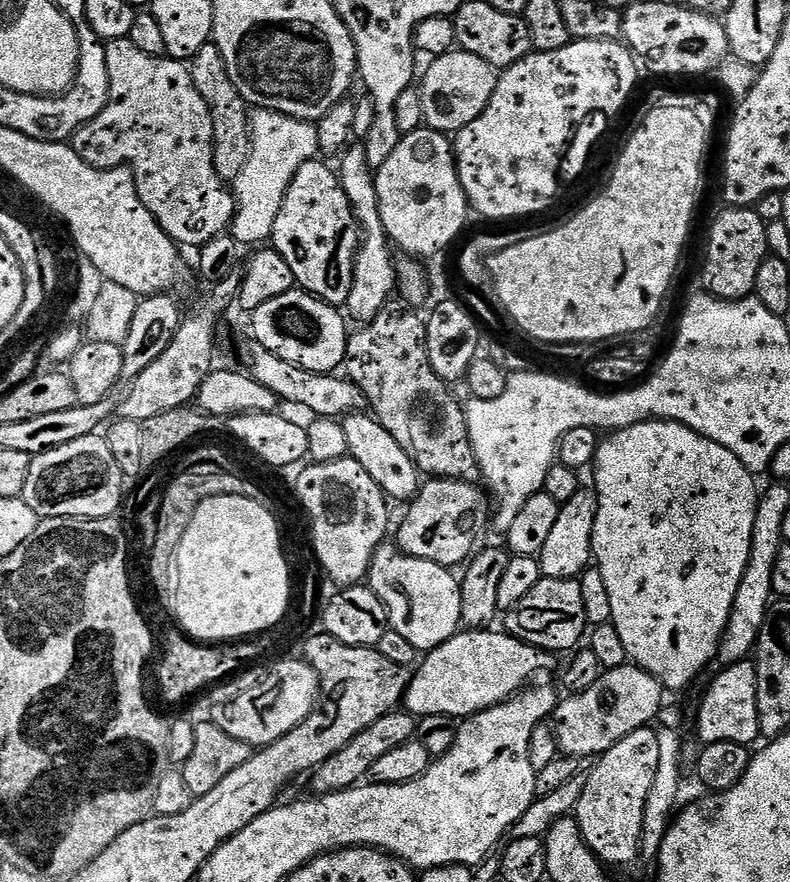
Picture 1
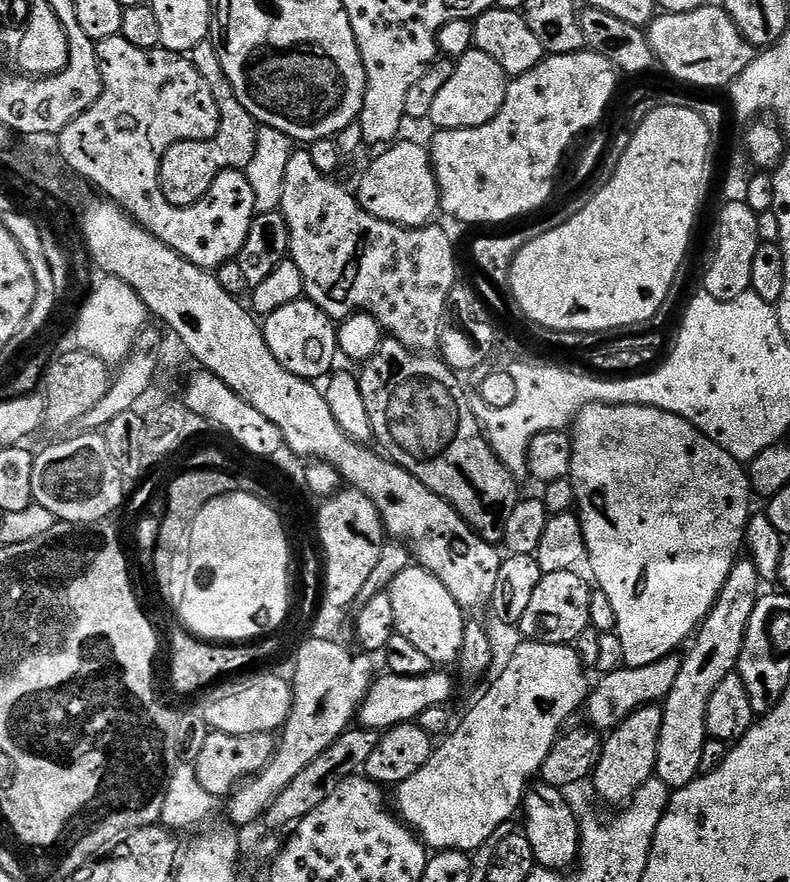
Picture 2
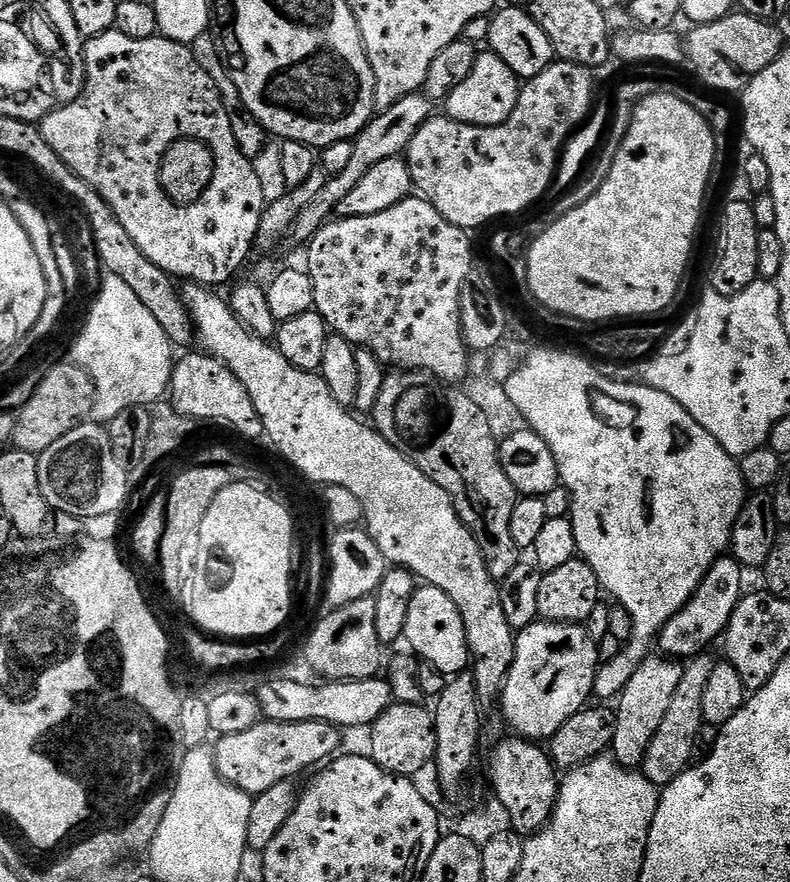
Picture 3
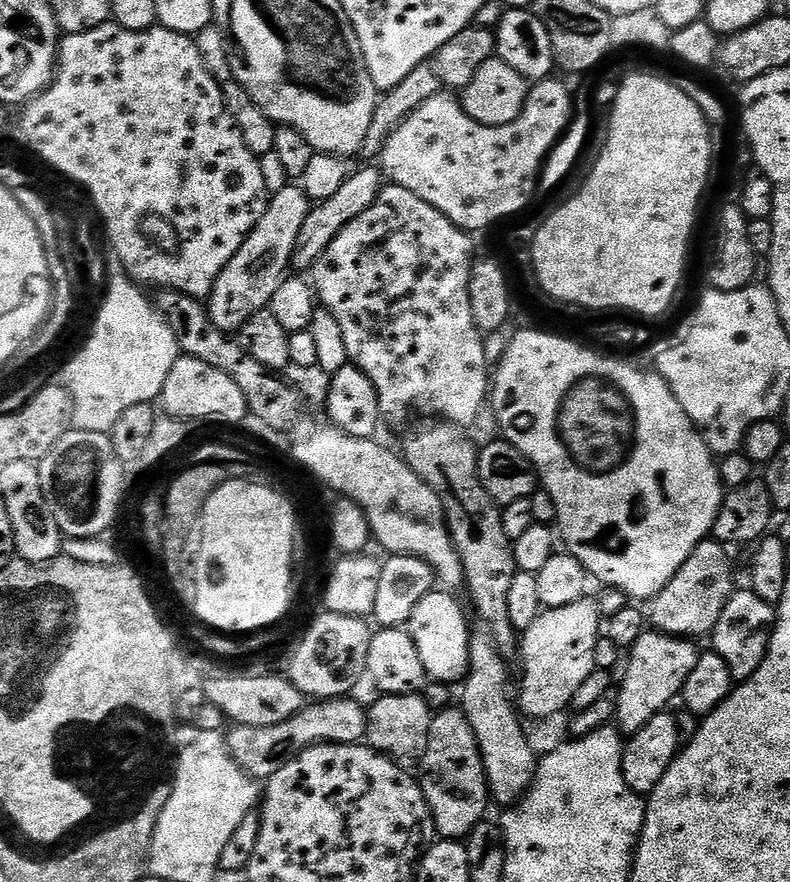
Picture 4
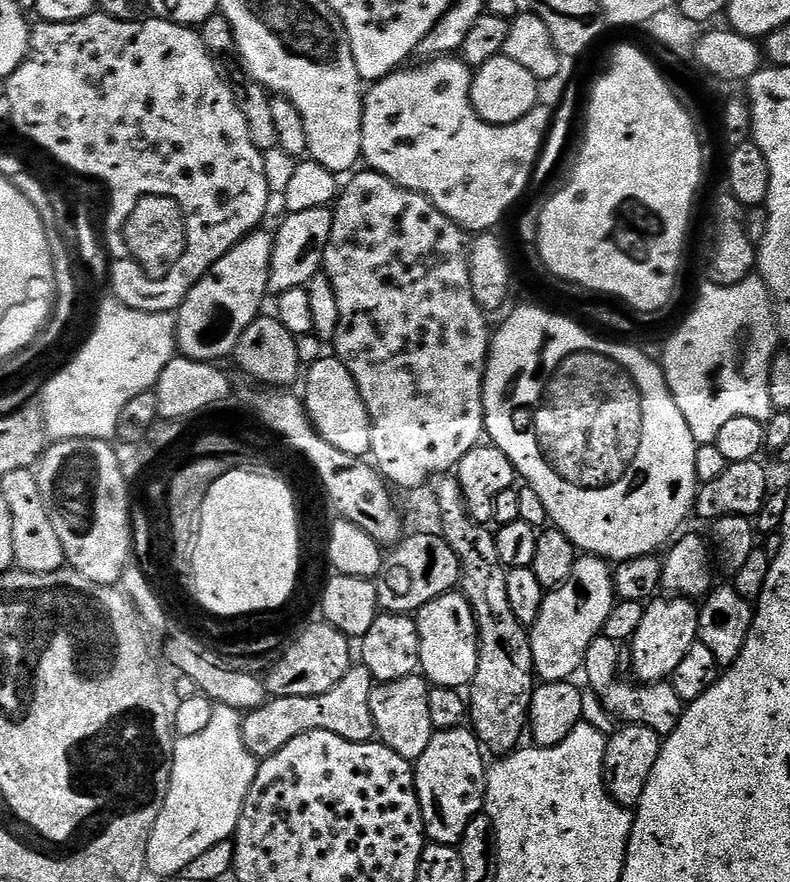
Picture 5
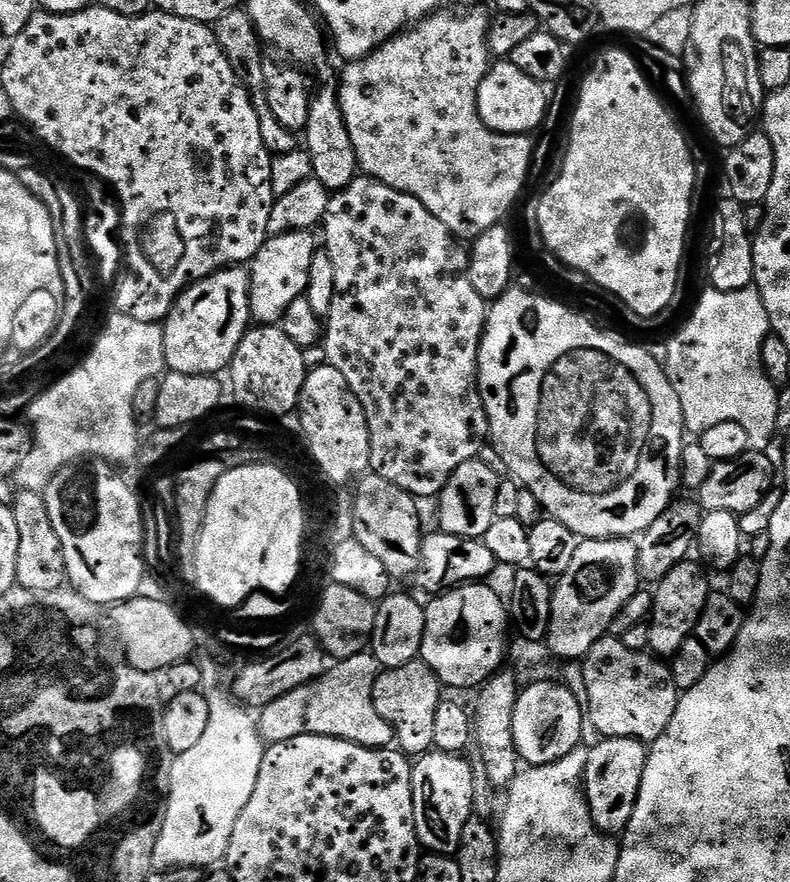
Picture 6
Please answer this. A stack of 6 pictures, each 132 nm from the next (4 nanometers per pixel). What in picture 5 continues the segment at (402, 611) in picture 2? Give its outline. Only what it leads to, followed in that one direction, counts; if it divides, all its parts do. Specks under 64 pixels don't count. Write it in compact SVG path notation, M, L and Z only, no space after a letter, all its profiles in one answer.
M456 590L447 592L433 601L426 602L414 617L421 642L419 667L423 675L437 688L460 690L471 685L478 670L480 641L476 616L472 613L472 606L467 598Z

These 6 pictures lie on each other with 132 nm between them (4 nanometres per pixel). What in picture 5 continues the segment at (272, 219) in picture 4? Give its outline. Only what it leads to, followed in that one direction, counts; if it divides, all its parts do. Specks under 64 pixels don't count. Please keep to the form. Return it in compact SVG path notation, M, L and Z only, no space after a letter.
M257 230L248 235L244 240L234 245L231 250L214 266L202 279L196 283L186 294L182 306L175 313L176 317L176 346L179 355L191 360L206 360L209 362L220 362L223 356L231 357L236 351L238 342L250 322L261 315L261 306L264 298L268 296L270 260L273 258L273 246L275 237L265 230Z

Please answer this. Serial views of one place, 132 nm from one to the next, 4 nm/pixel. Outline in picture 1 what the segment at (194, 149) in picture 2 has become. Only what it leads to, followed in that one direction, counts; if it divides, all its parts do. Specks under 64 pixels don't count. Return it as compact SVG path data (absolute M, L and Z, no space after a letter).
M214 42L204 44L202 50L198 50L198 54L192 57L190 71L198 94L202 94L202 98L208 103L208 108L212 112L214 130L212 161L216 167L216 173L225 182L234 182L238 174L242 174L242 166L246 166L252 149L250 106L242 98L242 94L238 94L238 86L230 82L230 74L226 70L222 50L218 50Z

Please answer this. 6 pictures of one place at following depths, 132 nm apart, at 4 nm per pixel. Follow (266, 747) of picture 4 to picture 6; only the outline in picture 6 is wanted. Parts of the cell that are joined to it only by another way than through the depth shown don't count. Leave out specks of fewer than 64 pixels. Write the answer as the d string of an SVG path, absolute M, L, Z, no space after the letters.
M371 651L336 660L323 676L282 694L274 702L259 709L256 728L265 745L286 742L299 736L329 736L357 744L363 748L387 748L393 743L392 727L374 710L372 687L378 665Z

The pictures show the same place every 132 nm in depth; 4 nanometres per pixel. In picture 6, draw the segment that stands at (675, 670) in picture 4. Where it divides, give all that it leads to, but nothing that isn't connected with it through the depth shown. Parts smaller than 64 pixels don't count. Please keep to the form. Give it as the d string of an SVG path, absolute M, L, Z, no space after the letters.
M685 562L674 566L674 570L670 570L670 574L659 580L652 592L652 610L646 623L649 628L648 648L657 657L675 656L682 642L689 640L695 633L696 623L702 614L702 606L708 597L710 585L704 577L705 569L699 563L692 563Z

